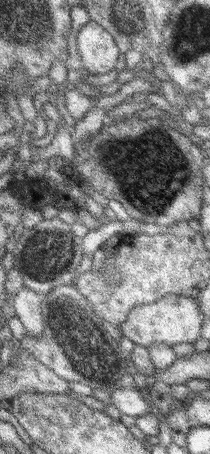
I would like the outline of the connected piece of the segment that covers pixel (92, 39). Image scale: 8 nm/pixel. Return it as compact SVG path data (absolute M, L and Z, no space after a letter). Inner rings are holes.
M89 21L80 28L76 38L84 70L101 75L115 69L121 52L112 35L103 26Z

